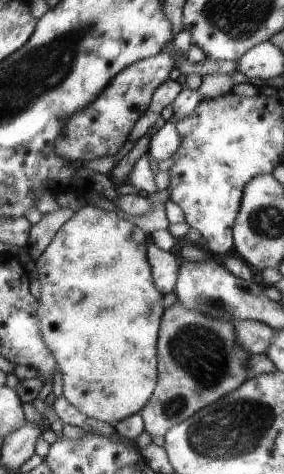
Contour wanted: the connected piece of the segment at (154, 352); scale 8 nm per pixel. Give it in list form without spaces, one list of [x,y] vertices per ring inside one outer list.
[[[92,205],[82,207],[71,218],[54,237],[46,252],[36,262],[38,268],[38,279],[42,289],[39,298],[40,328],[45,342],[48,342],[48,350],[54,355],[58,368],[62,373],[63,395],[81,413],[90,418],[108,422],[115,426],[126,417],[140,413],[141,410],[151,401],[159,381],[159,354],[157,344],[159,341],[159,330],[165,313],[162,298],[164,293],[156,286],[155,274],[149,258],[149,236],[148,232],[142,230],[136,223],[133,223],[127,216],[122,215],[118,210],[104,210]]]

